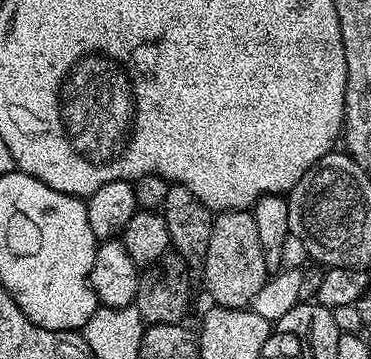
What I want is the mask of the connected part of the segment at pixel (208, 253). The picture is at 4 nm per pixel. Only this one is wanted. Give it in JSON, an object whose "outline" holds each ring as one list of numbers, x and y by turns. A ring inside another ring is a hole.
{"outline":[[252,211,218,212,214,215,211,242,207,242,203,257,204,272,205,288,214,305,244,309,252,305,255,294,263,290,265,281,271,275,267,270,263,246,259,242,259,226,255,226]]}

